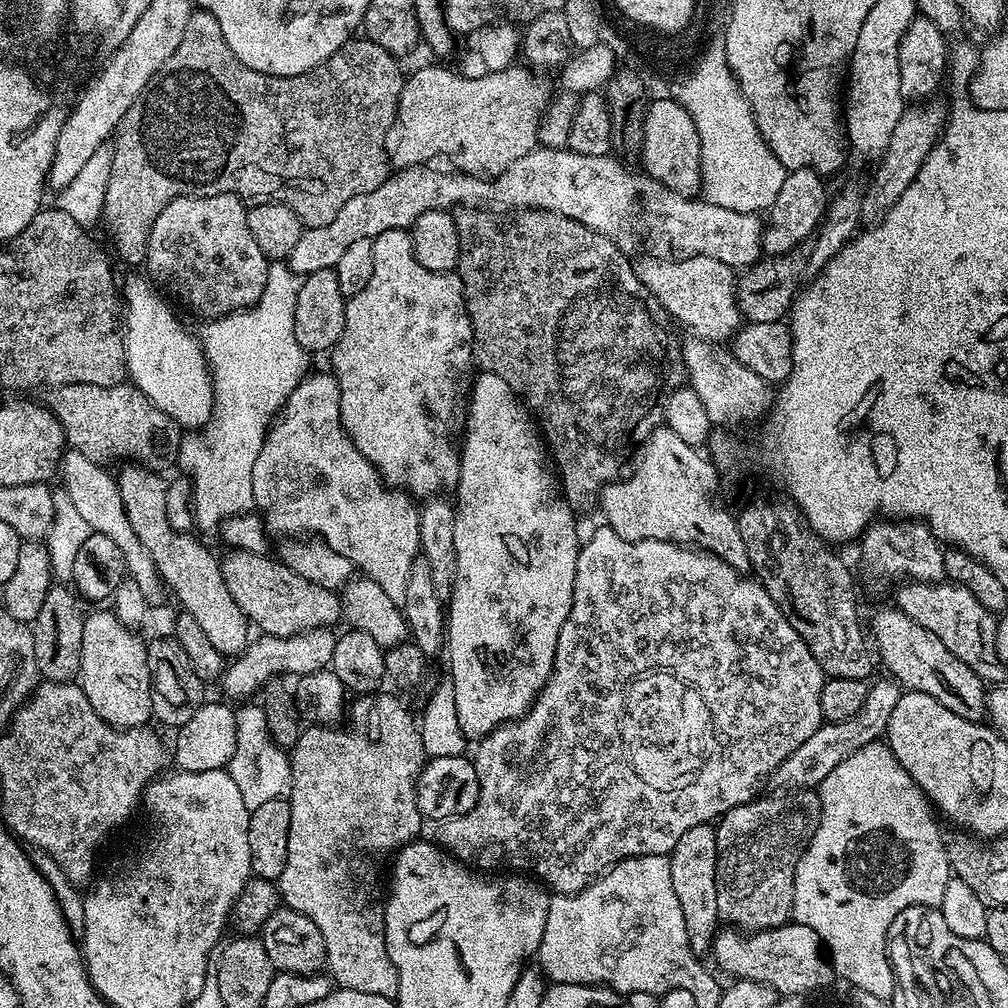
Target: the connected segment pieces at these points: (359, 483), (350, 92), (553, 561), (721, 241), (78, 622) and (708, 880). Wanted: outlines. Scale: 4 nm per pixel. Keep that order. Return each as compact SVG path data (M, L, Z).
M328 370L315 372L305 376L294 394L286 398L268 428L268 437L254 461L254 505L269 533L296 538L299 532L313 532L313 537L323 540L330 550L342 554L342 558L350 558L367 579L382 586L389 598L402 606L406 602L410 566L414 566L422 552L420 508L409 493L385 484L378 469L354 446L342 426L340 391L335 376Z
M193 11L186 25L186 32L182 35L182 42L178 48L166 59L164 65L149 79L147 91L156 95L156 105L149 110L144 102L134 103L129 108L127 116L121 119L114 133L112 153L114 166L110 170L110 182L106 186L106 202L102 213L103 223L108 223L110 231L116 235L116 252L130 264L136 264L148 255L150 230L154 226L154 218L162 214L162 210L179 196L209 196L234 192L241 198L271 198L291 206L294 214L298 214L300 223L305 228L326 226L326 222L334 222L338 210L350 202L350 198L358 198L358 194L370 194L370 190L378 190L382 182L390 175L390 156L386 151L388 131L398 110L398 98L402 94L402 86L406 79L405 73L400 73L397 57L390 55L382 46L367 38L353 38L342 45L337 52L330 54L326 62L314 66L308 72L293 76L271 76L262 74L253 68L241 64L240 59L226 46L226 38L222 38L222 26L214 18L214 14Z
M480 372L472 381L472 394L468 402L468 423L460 453L460 482L454 489L454 507L456 510L454 518L456 577L452 587L452 599L446 604L446 656L448 652L448 664L452 667L450 681L454 686L458 726L468 738L473 738L473 736L483 738L491 734L498 725L519 720L531 708L536 695L547 682L548 675L552 673L558 634L562 630L562 622L566 622L570 614L574 592L574 570L578 564L578 554L582 543L582 536L576 533L577 513L564 499L563 491L558 487L558 480L550 467L550 456L546 451L542 433L524 401L516 395L515 390L509 384L502 382L502 378L498 378L498 374Z
M537 146L530 154L526 154L522 158L518 158L518 162L514 162L504 171L501 176L495 177L491 181L492 184L488 188L488 196L496 204L505 204L508 210L527 210L530 208L541 208L547 212L553 212L559 216L565 216L571 220L577 220L590 230L594 230L598 234L602 234L607 240L614 240L617 244L625 249L632 248L639 240L648 240L648 244L653 253L656 254L695 254L697 256L705 256L706 258L718 258L718 262L726 262L726 266L730 266L734 270L747 270L761 259L762 245L764 242L765 221L761 219L755 212L739 212L738 210L730 210L726 206L718 206L712 204L709 200L703 198L689 198L680 195L679 192L671 188L662 188L651 176L647 174L639 174L640 176L628 176L628 172L615 160L615 155L607 156L591 156L590 154L578 154L571 148L546 148Z
M56 582L42 602L38 618L31 621L34 658L38 662L38 670L44 680L66 684L79 677L82 662L82 626L86 615L86 608L83 606L85 607L81 597L67 583Z
M711 823L694 826L678 838L678 846L668 856L670 878L674 881L674 894L682 906L682 919L686 922L686 938L693 952L707 953L711 949L722 921L718 914L718 886L716 885L716 830Z

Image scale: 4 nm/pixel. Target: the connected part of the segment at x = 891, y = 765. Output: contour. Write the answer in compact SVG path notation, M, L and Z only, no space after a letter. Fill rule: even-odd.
M884 742L862 746L846 762L838 762L818 785L818 795L820 820L796 864L791 919L818 934L835 975L841 976L846 985L891 1001L896 975L888 960L888 931L902 910L919 904L934 908L942 902L950 879L946 836L936 825L937 817L928 797L909 780Z

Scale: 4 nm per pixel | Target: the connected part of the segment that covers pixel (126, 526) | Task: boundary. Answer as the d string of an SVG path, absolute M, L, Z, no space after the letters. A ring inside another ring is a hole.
M75 450L65 451L60 463L58 476L64 479L63 491L74 502L78 514L86 518L86 522L93 532L106 534L117 543L118 550L122 550L122 558L127 575L138 582L138 586L144 588L148 594L153 594L162 588L159 573L156 572L156 563L152 555L142 546L138 534L134 532L134 526L130 526L130 518L126 518L126 506L122 506L122 494L116 484L116 476L108 473L103 463L86 458L86 454Z

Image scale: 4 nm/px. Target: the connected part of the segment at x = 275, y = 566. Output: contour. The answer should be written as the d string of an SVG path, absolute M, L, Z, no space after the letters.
M232 550L227 554L229 556L223 557L220 565L222 574L226 578L226 587L230 589L234 602L238 602L238 606L242 606L242 614L246 614L249 625L256 627L257 624L261 633L278 637L292 637L316 629L331 629L332 624L341 623L340 596L333 589L318 586L318 582L310 582L306 578L302 578L302 574L294 574L294 570L277 562L273 557L272 561L271 555L268 554L239 550Z

